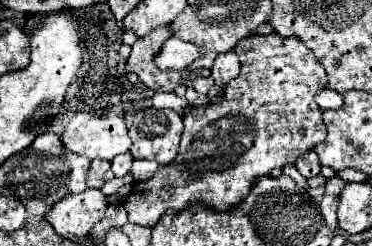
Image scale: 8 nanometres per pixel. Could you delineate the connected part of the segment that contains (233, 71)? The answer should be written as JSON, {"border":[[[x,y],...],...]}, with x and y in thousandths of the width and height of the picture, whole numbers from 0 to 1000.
{"border":[[[629,203],[602,211],[581,236],[570,268],[570,317],[586,350],[608,350],[618,325],[629,325],[645,301],[645,244]]]}

